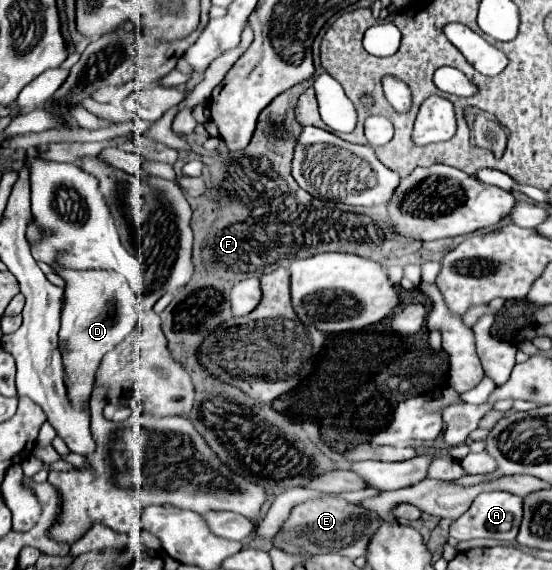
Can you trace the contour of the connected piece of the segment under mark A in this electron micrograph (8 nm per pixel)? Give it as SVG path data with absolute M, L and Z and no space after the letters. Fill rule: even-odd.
M483 492L479 494L463 518L455 520L449 528L449 536L455 540L473 540L473 538L497 538L497 540L515 540L523 516L523 500L511 496L509 492Z

